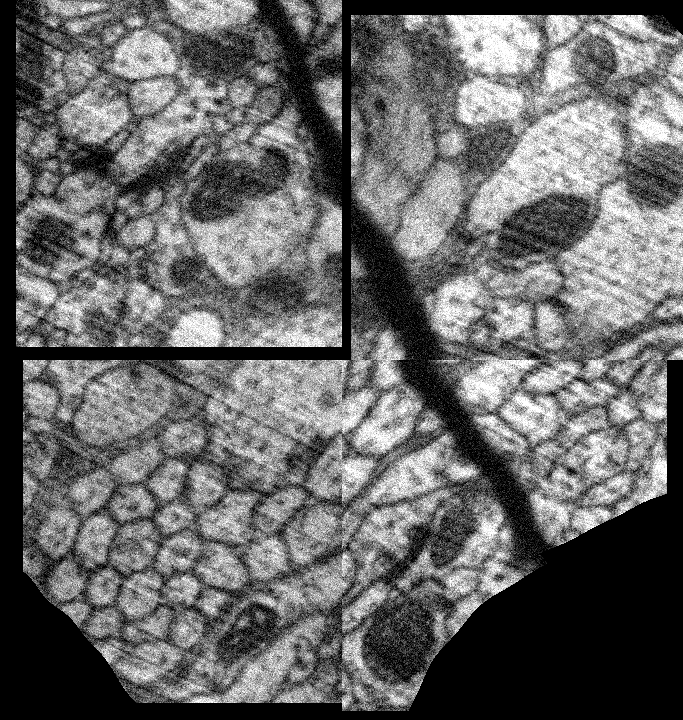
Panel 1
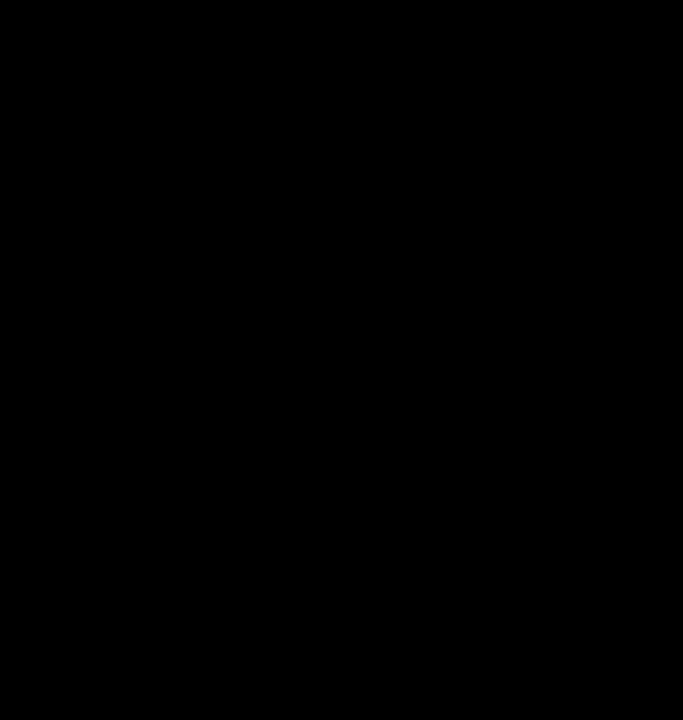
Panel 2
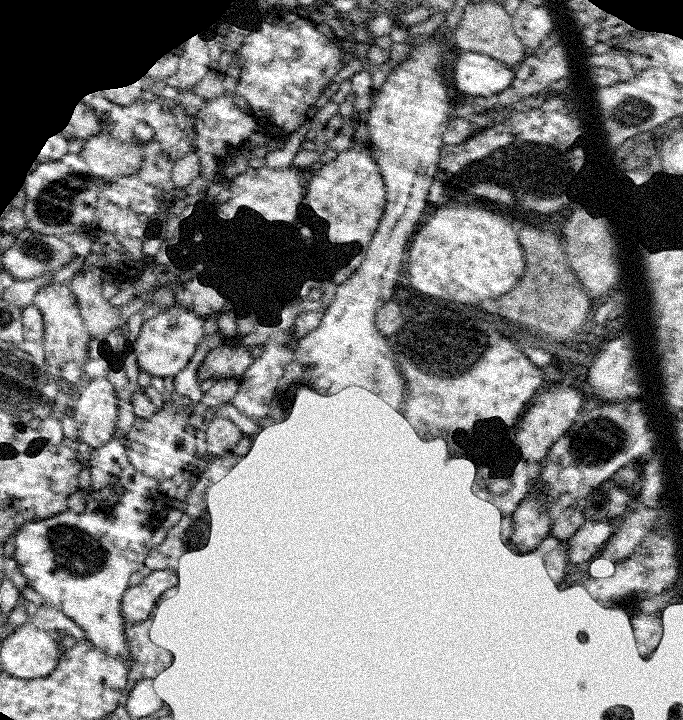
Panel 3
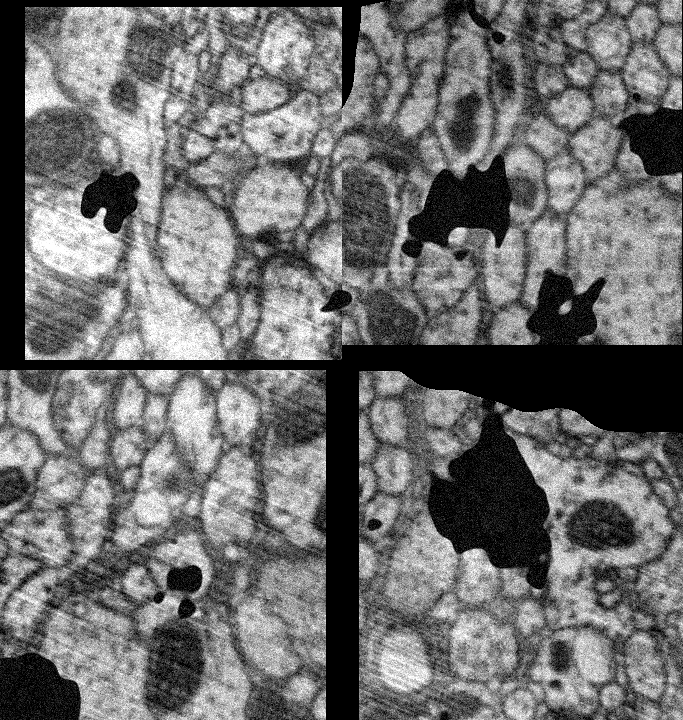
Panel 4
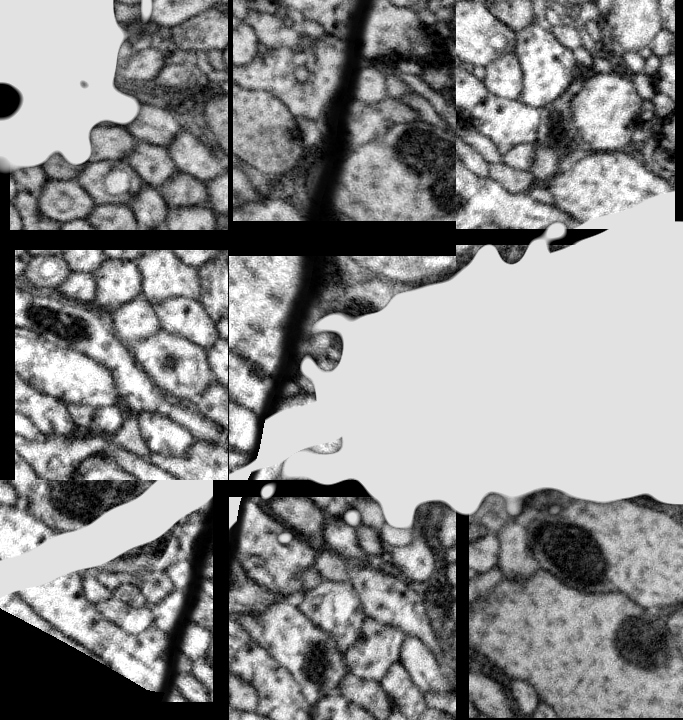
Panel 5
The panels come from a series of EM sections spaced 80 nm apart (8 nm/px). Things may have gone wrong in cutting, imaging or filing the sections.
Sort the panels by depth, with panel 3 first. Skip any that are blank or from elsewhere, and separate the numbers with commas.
3, 4, 5, 1

